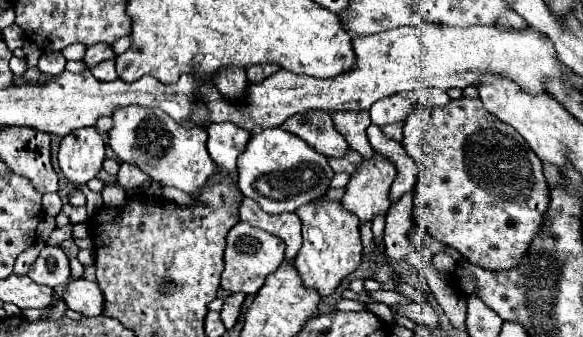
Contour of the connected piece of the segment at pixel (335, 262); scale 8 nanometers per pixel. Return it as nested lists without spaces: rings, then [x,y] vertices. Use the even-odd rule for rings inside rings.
[[[328,198],[316,200],[316,204],[306,204],[298,208],[296,214],[302,220],[304,244],[294,260],[294,266],[302,278],[302,284],[326,298],[334,294],[340,282],[362,264],[360,222],[354,214],[346,212],[340,202],[332,202]]]

